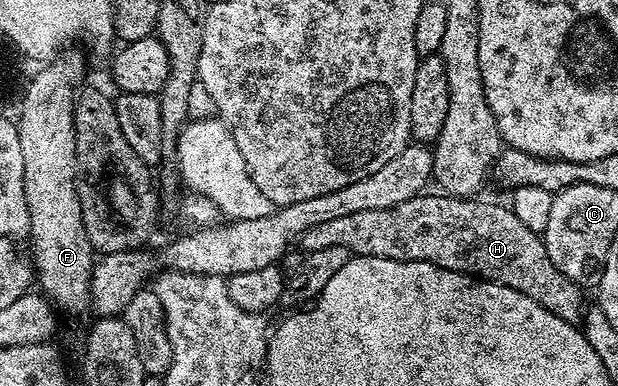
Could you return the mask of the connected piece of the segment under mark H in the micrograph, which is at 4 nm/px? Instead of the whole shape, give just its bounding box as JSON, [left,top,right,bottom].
[298,195,586,323]

